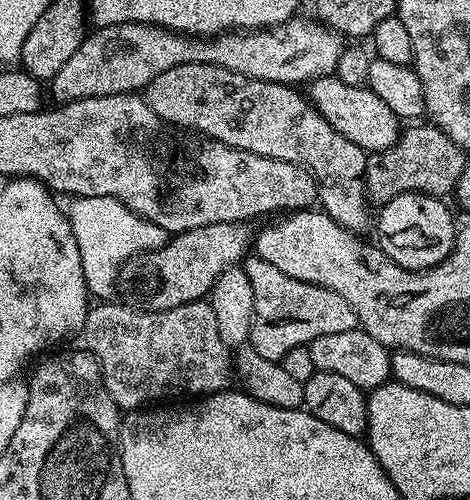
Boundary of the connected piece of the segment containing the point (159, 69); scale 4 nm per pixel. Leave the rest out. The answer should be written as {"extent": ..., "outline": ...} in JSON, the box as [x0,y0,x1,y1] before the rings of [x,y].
{"extent":[48,17,344,101],"outline":[[[295,17],[275,27],[263,27],[261,31],[227,33],[213,37],[178,35],[154,27],[150,23],[121,23],[111,27],[98,27],[87,34],[86,40],[72,53],[64,69],[49,80],[48,91],[58,101],[128,95],[141,92],[152,77],[160,77],[176,65],[207,63],[232,69],[232,73],[244,73],[260,81],[306,85],[321,75],[334,75],[344,50],[343,36],[322,23]]]}

